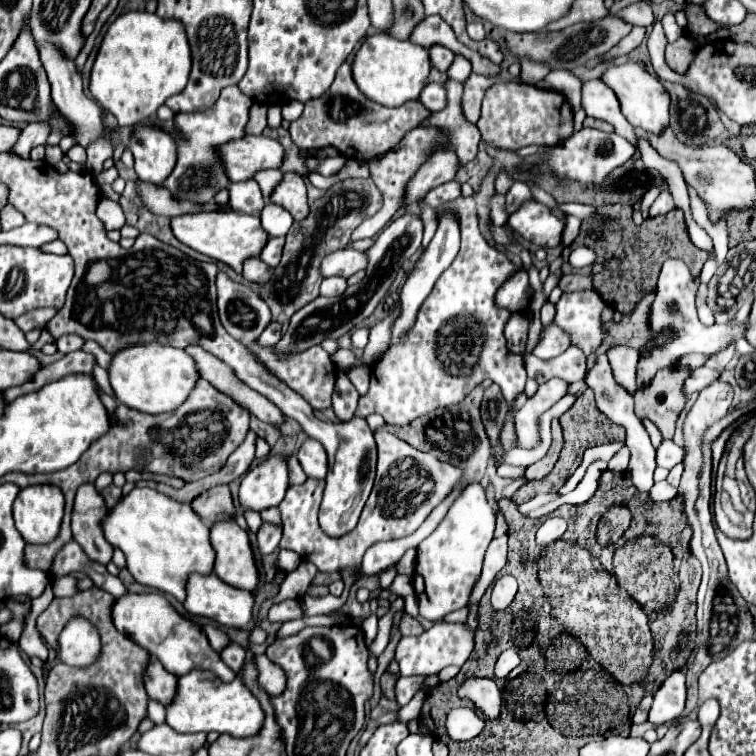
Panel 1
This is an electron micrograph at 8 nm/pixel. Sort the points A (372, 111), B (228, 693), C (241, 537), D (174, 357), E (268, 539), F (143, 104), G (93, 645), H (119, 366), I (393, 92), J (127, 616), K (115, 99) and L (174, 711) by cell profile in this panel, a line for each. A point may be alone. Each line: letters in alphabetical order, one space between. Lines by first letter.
A
B L
C
D H
E
F K
G
I
J

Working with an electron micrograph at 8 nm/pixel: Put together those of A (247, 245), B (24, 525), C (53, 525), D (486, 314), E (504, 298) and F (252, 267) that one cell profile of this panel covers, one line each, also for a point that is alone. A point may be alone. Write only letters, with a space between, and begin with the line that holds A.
A
B C
D
E
F

